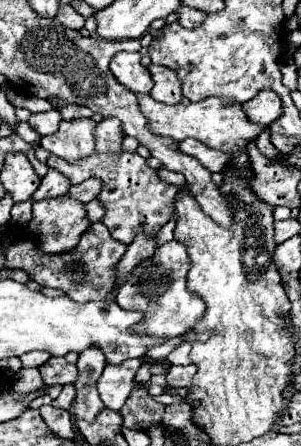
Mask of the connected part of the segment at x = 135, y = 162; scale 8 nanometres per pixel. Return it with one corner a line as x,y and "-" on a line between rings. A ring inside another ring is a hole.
103,119
101,123
97,123
94,135
97,142
91,157
79,160
76,165
61,161
61,157
51,155
47,165
63,173
69,179
69,183
81,183
89,177
97,177
103,183
97,195
97,199
101,201
105,209
105,217
101,223
105,223
105,227
109,229
115,241
129,245
137,233
145,233
153,237
169,221
175,209
173,203
179,189
163,183
157,171
151,169
139,153
123,151
121,143
123,143
125,133
121,133
121,123
117,119

